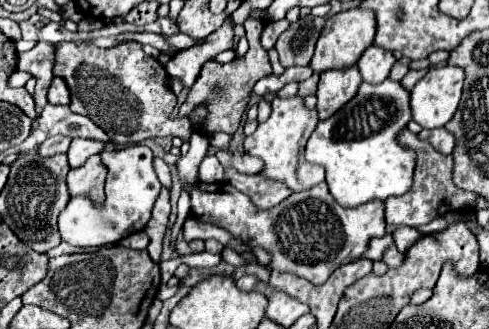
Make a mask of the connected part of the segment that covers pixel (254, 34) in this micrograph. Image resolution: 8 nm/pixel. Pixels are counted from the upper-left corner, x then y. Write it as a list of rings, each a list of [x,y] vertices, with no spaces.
[[[246,18],[244,20],[244,28],[248,34],[248,42],[250,42],[250,50],[242,56],[236,58],[228,64],[218,64],[218,62],[206,62],[204,70],[200,70],[200,76],[196,78],[186,102],[180,106],[180,116],[188,116],[190,110],[194,110],[198,104],[206,102],[208,104],[208,122],[202,124],[202,132],[204,134],[214,134],[214,132],[226,132],[226,134],[234,134],[236,128],[240,126],[242,114],[248,108],[248,100],[250,100],[250,90],[252,86],[262,78],[268,76],[272,72],[270,62],[268,62],[268,52],[260,46],[260,34],[264,28],[264,22],[256,20],[256,18]]]

